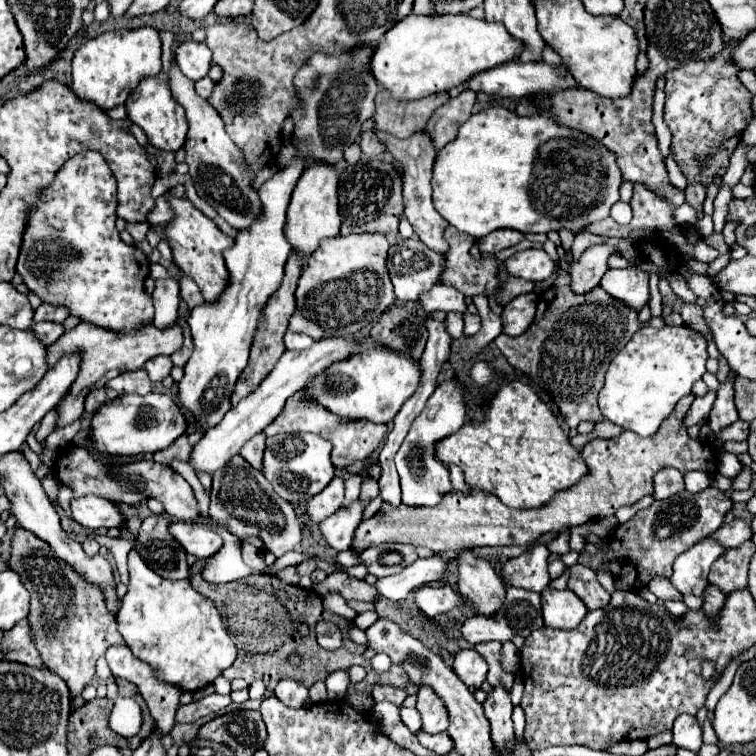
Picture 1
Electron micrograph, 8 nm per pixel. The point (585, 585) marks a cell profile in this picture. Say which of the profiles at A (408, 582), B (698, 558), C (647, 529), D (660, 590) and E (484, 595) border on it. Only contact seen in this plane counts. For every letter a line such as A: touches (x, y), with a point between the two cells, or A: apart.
A: apart
B: apart
C: touches (587, 566)
D: apart
E: apart

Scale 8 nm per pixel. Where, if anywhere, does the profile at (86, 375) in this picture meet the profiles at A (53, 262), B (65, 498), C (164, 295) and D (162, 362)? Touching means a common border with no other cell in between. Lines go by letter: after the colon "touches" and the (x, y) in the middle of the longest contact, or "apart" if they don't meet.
A: touches (113, 330)
B: apart
C: touches (164, 327)
D: touches (155, 357)

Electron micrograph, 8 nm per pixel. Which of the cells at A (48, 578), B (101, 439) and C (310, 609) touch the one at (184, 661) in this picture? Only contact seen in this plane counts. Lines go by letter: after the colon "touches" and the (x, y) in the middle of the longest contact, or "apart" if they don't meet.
A: touches (117, 629)
B: apart
C: touches (221, 619)

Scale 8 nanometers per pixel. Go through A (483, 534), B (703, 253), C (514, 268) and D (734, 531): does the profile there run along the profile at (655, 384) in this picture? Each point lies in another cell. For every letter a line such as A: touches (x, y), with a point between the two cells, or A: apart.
A: touches (661, 424)
B: apart
C: apart
D: apart

